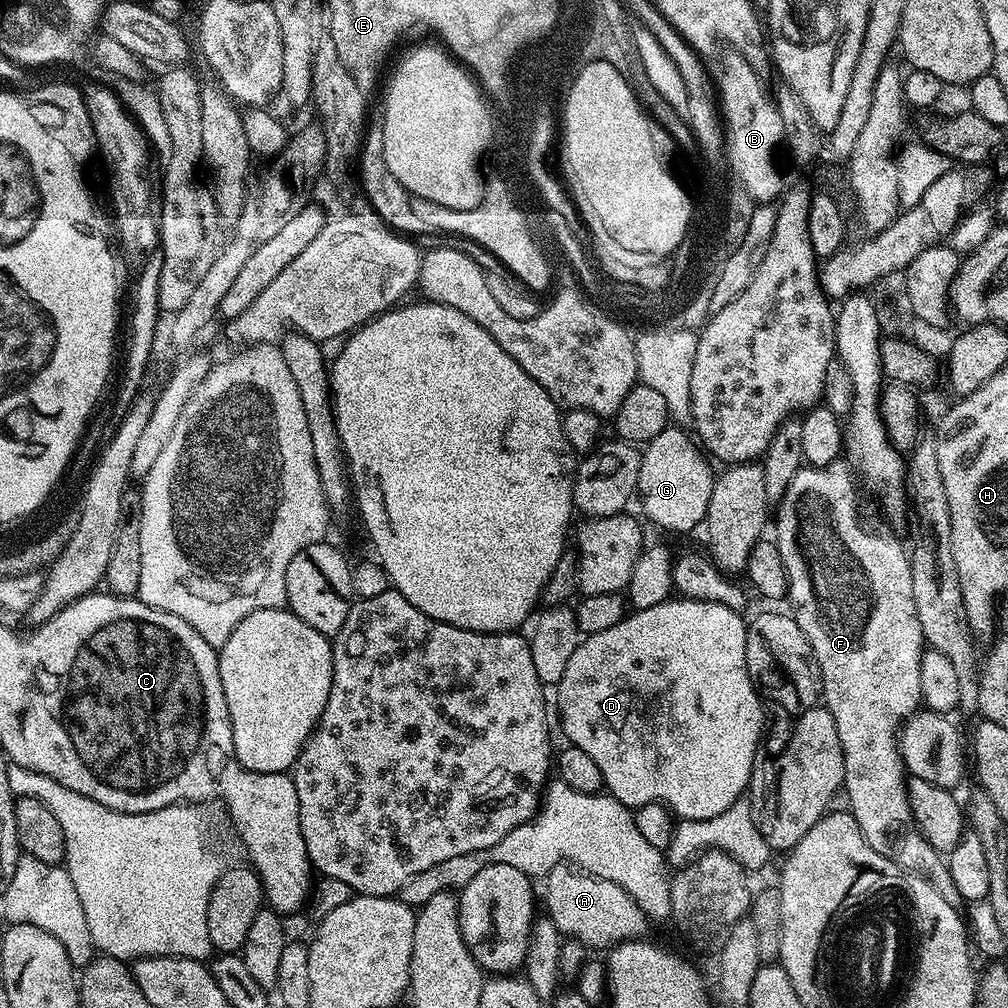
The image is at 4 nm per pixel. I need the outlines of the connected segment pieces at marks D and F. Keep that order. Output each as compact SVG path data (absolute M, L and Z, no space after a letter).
M669 598L658 606L650 606L650 610L633 611L625 615L624 620L618 622L618 626L610 626L610 630L602 630L602 634L584 636L581 639L578 650L574 650L559 684L555 685L554 692L557 702L560 703L560 724L564 727L565 738L568 739L565 741L571 747L586 750L586 754L594 758L598 770L602 770L607 795L633 810L647 804L662 804L673 817L686 821L718 818L718 814L730 810L730 806L734 806L734 802L747 793L752 767L761 751L760 735L764 732L765 708L746 666L747 633L745 617L729 606L718 602Z
M839 459L821 468L802 466L798 470L798 474L794 474L794 482L790 482L790 486L786 486L786 494L782 494L782 498L774 508L774 514L776 510L776 533L774 533L774 539L784 563L784 572L788 576L786 596L787 599L792 599L791 615L806 634L806 638L812 647L814 658L820 667L822 704L823 707L830 710L830 714L834 718L834 727L838 729L838 742L842 742L842 758L844 759L844 786L842 791L850 794L848 811L852 813L854 822L858 822L858 830L862 830L862 838L875 852L882 854L882 858L890 858L890 862L907 866L926 882L930 882L930 886L934 886L934 890L938 890L938 894L942 894L942 898L946 898L946 902L950 902L950 906L959 909L962 901L958 894L958 886L954 886L954 878L950 878L950 870L945 857L936 852L926 842L923 834L916 829L914 814L910 810L910 802L908 801L908 780L904 771L904 763L900 757L900 745L898 743L900 725L908 717L914 715L922 704L920 699L920 663L922 662L922 654L926 650L926 643L922 628L918 626L918 610L914 610L912 562L903 543L892 544L892 536L889 540L883 540L880 536L877 540L868 540L869 529L865 527L862 520L853 519L854 513L858 511L855 483L857 484L857 481L854 479L853 469L843 459Z

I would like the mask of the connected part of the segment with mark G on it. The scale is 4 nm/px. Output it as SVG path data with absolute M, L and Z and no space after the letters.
M669 426L664 428L657 438L645 445L641 453L639 466L639 486L637 493L642 498L645 514L658 526L672 532L688 532L705 521L708 502L712 494L715 471L712 472L711 461L705 456L703 449L680 428Z

